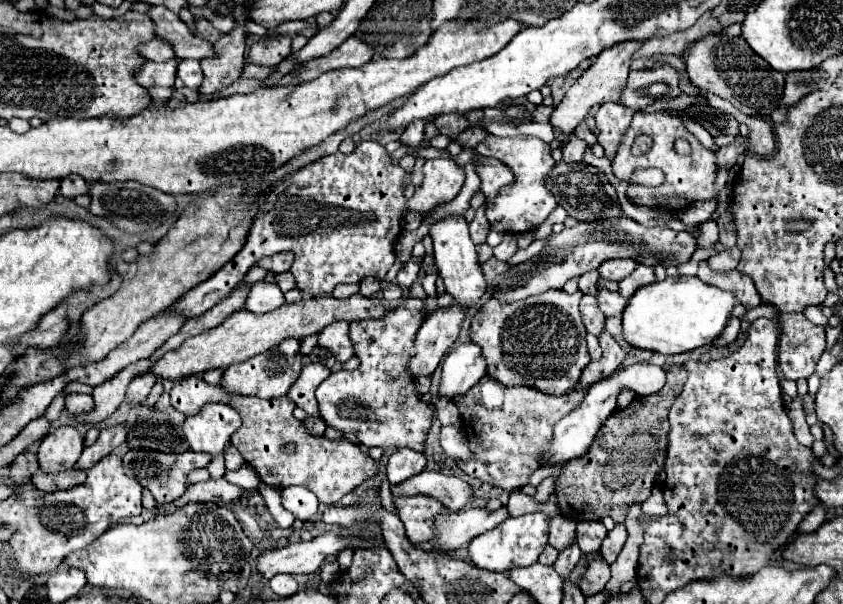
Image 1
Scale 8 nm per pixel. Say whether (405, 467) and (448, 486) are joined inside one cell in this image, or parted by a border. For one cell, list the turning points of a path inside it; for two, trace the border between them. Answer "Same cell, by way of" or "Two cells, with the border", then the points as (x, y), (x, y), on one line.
Two cells, with the border (392, 486), (403, 484), (403, 481), (408, 481), (411, 477), (417, 476), (419, 473), (422, 473), (424, 470), (426, 470)

